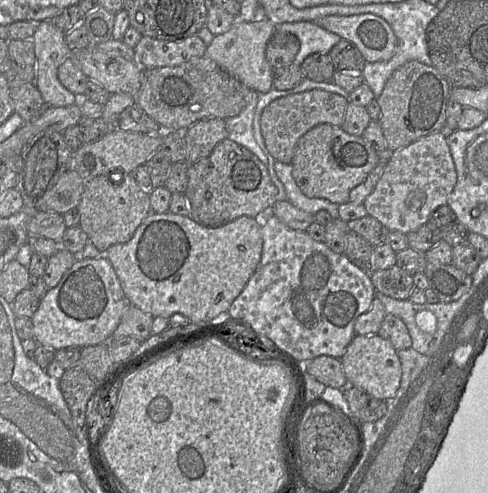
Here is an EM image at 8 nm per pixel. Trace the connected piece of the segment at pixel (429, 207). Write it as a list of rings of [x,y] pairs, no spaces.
[[[444,130],[436,131],[392,152],[390,159],[385,164],[382,176],[363,202],[369,216],[377,219],[389,231],[406,234],[427,223],[435,209],[446,205],[457,179],[455,164],[446,136],[447,132]]]

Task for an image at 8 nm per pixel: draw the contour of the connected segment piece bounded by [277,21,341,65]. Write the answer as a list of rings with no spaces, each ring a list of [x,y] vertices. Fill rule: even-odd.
[[[312,21],[285,22],[277,30],[295,35],[300,43],[294,62],[301,65],[306,57],[313,53],[327,54],[341,37]]]

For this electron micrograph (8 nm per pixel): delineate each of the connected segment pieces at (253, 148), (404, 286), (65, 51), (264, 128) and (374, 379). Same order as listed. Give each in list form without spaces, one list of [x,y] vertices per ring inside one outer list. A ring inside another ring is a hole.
[[[252,91],[252,100],[242,111],[238,115],[224,120],[228,132],[227,139],[250,150],[267,167],[268,159],[258,146],[253,135],[253,116],[259,95],[259,93]]]
[[[396,265],[373,271],[370,278],[377,292],[398,300],[408,299],[414,288],[413,276]]]
[[[44,20],[36,24],[31,38],[35,52],[35,86],[47,106],[64,107],[80,100],[61,84],[57,74],[59,66],[73,52],[66,43],[65,34],[53,20]]]
[[[312,89],[277,98],[270,102],[260,115],[260,128],[266,148],[276,161],[291,164],[300,138],[318,124],[331,124],[340,127],[348,101],[345,97]]]
[[[378,334],[355,335],[340,359],[348,386],[380,399],[392,399],[400,385],[402,369],[397,350]]]

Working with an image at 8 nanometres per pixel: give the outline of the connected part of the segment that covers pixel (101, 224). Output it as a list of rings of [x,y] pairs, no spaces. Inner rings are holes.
[[[124,173],[122,184],[113,185],[106,176],[100,175],[86,181],[84,192],[78,204],[79,227],[89,241],[102,253],[109,247],[127,243],[136,229],[152,212],[150,194],[144,192],[131,173]]]

